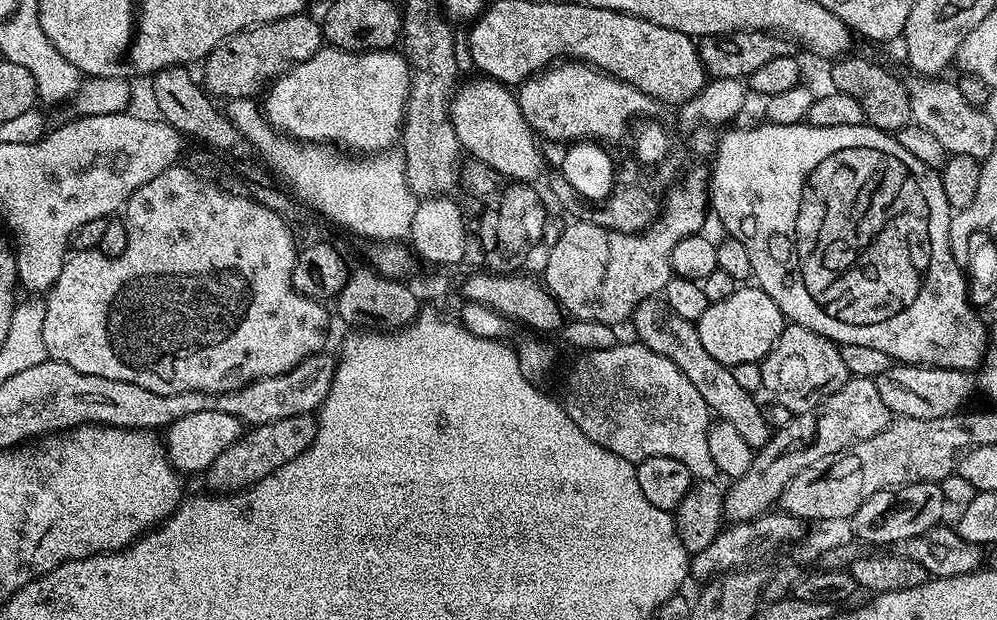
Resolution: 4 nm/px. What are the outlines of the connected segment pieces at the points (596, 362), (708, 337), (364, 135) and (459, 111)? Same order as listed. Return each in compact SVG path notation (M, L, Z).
M617 342L612 348L585 352L579 357L576 369L568 380L568 389L562 395L562 403L568 417L590 438L590 442L598 442L606 450L618 454L618 458L626 458L634 465L642 463L646 458L665 456L678 458L687 468L699 470L704 464L703 475L708 478L717 475L714 458L710 458L710 442L707 433L710 427L710 409L708 403L694 390L694 382L686 378L686 374L670 358L662 358L662 354L654 354L645 344Z
M737 287L736 292L722 302L709 304L702 318L696 321L698 336L706 352L728 367L742 365L743 362L759 363L777 344L786 327L780 305L760 287L751 287Z
M324 46L309 60L272 81L263 97L262 111L276 131L294 140L339 146L349 153L360 152L352 154L379 154L389 151L395 145L392 143L401 139L411 85L412 69L408 66L408 57L399 51L346 52L343 48Z
M476 78L469 84L461 83L452 96L452 125L458 134L461 149L471 159L486 162L502 178L531 185L544 172L544 156L540 153L538 137L520 110L511 87L499 80Z

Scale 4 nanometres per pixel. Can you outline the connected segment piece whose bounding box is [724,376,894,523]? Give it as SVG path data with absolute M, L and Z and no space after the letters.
M851 377L840 392L828 396L808 412L795 413L786 426L771 435L763 448L757 449L746 474L733 481L724 495L725 519L731 523L751 523L769 513L777 505L789 482L802 470L813 469L831 459L834 453L873 437L891 424L893 419L886 402L882 402L875 379Z

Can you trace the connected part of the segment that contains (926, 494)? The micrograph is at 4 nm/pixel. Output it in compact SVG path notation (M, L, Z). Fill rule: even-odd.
M939 483L907 484L901 488L887 488L874 494L874 498L866 498L866 502L862 502L862 506L858 506L858 510L851 516L850 525L856 531L857 541L895 546L906 538L914 538L937 527L943 521L940 519L944 516L944 508L946 501Z

